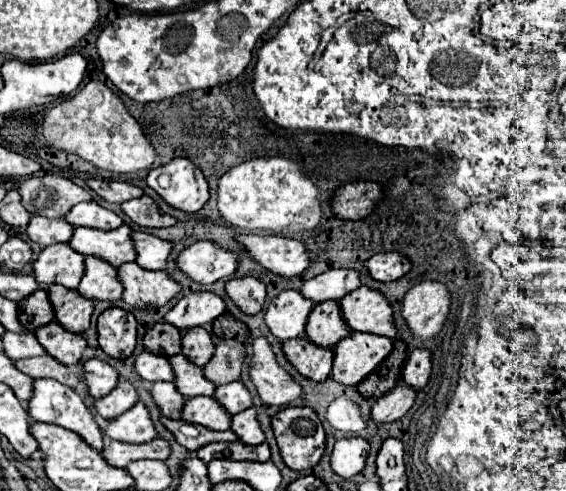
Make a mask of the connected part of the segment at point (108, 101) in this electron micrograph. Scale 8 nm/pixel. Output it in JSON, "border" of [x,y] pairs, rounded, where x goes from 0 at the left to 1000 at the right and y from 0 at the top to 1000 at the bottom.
{"border":[[[178,163],[154,167],[129,196],[94,216],[76,240],[76,277],[90,301],[136,314],[171,342],[214,354],[263,342],[274,326],[274,301],[253,273],[249,253],[231,236],[217,204]]]}

